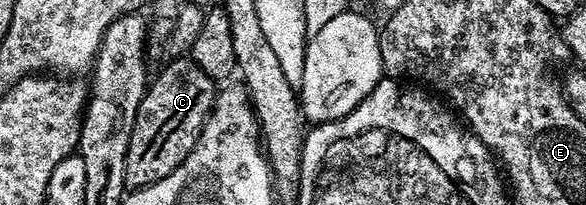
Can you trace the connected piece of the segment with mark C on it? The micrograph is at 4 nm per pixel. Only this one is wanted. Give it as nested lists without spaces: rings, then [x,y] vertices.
[[[190,57],[172,58],[167,64],[168,67],[156,79],[154,76],[150,80],[137,109],[129,149],[125,153],[124,188],[147,187],[169,177],[169,173],[173,173],[193,149],[207,114],[215,104],[216,80],[205,74]]]

